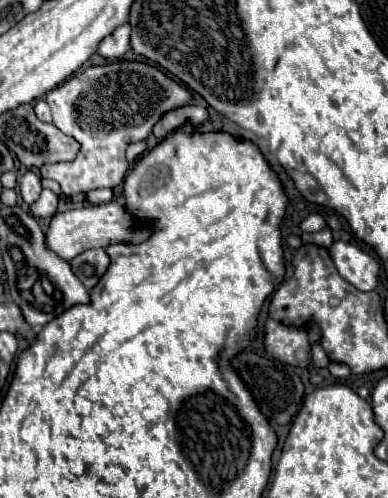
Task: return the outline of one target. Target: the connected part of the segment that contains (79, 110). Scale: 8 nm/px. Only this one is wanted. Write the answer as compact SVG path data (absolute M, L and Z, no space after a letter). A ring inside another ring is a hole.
M115 61L107 65L91 65L79 75L69 77L45 95L53 113L53 125L65 135L81 143L81 153L71 163L55 163L41 167L41 175L55 179L65 195L91 191L101 187L117 187L123 183L129 163L125 149L129 141L147 139L153 125L169 111L195 103L193 93L171 79L161 69L141 61ZM117 101L117 111L115 111Z

